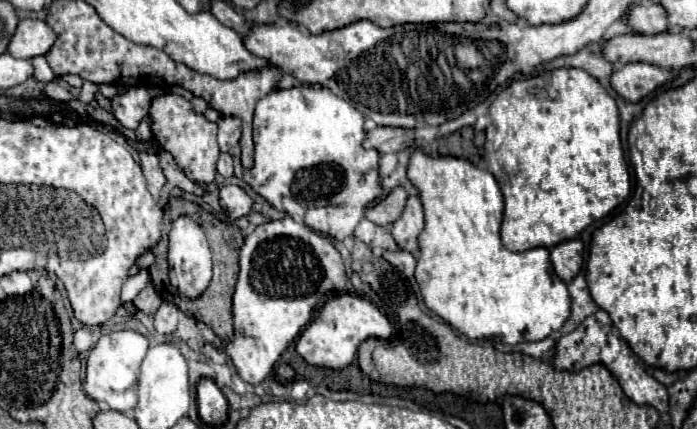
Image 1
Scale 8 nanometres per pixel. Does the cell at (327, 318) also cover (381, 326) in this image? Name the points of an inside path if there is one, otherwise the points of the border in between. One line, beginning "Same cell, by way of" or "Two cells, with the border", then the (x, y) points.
Same cell, by way of (328, 317), (341, 319)

